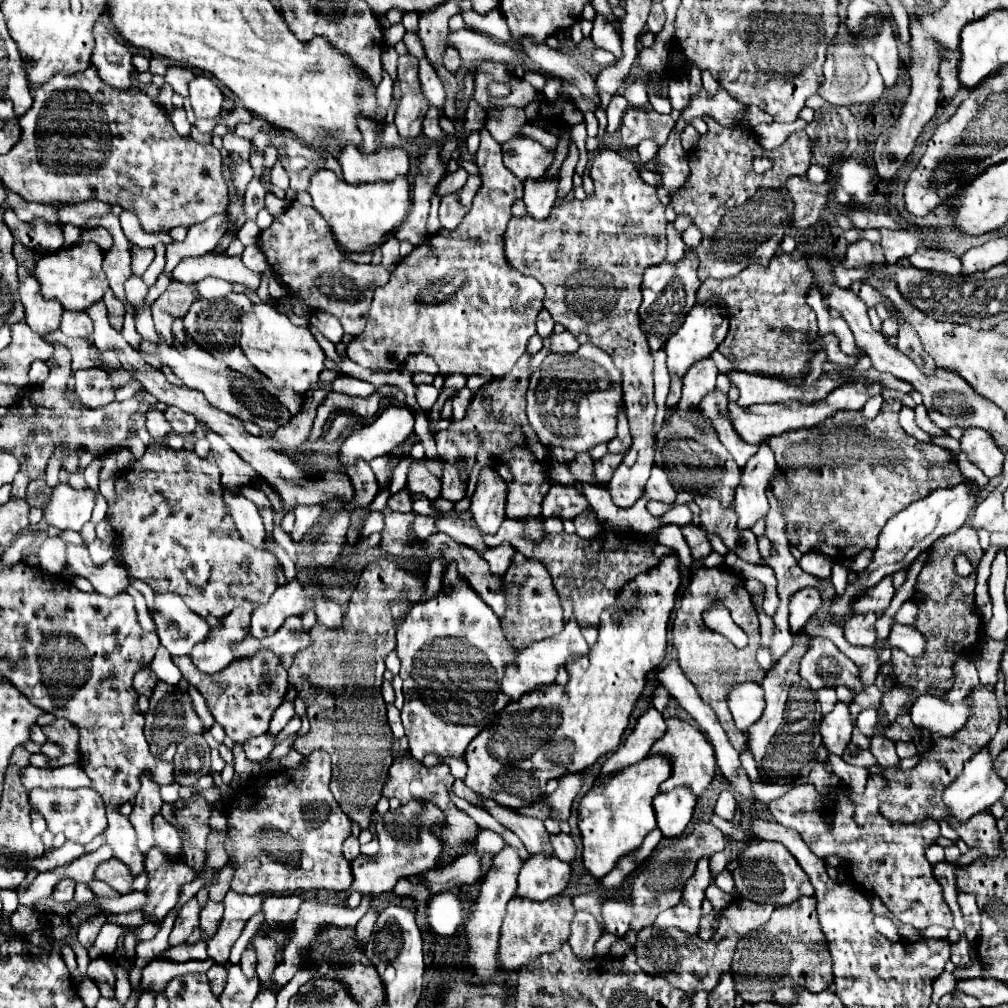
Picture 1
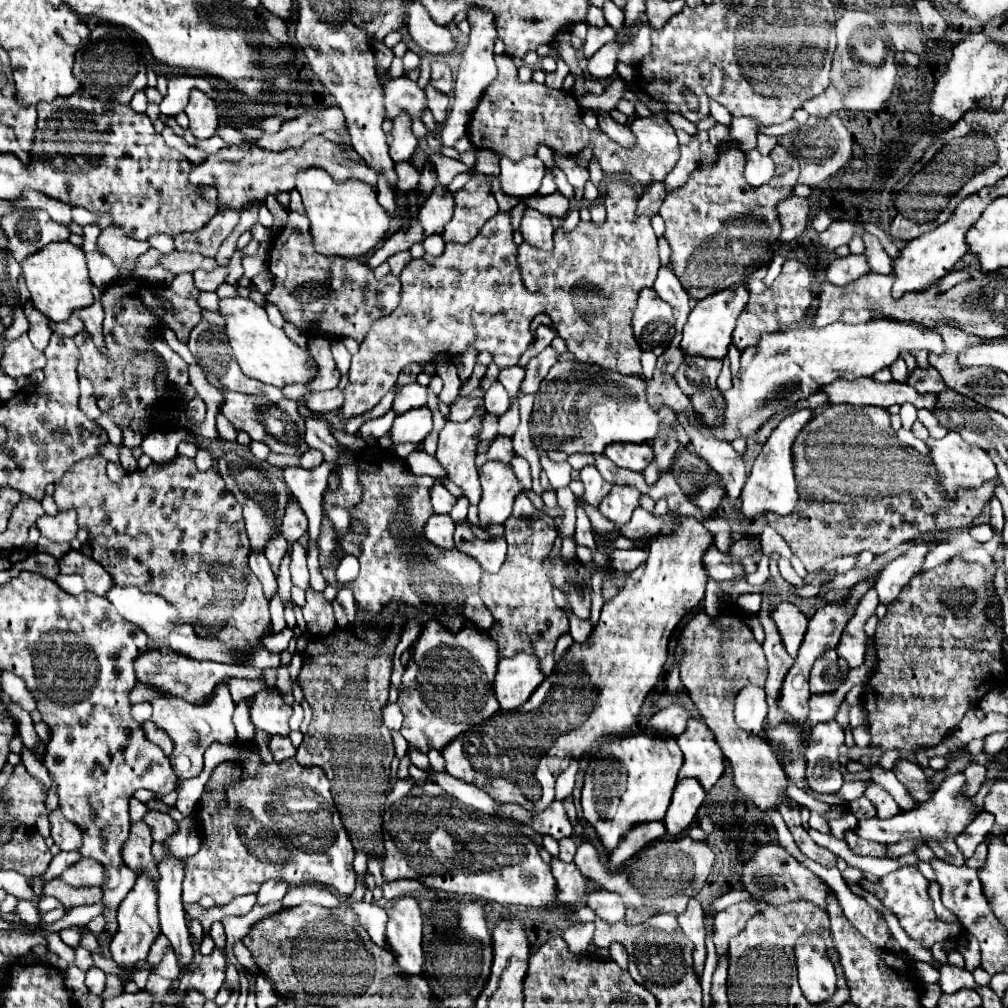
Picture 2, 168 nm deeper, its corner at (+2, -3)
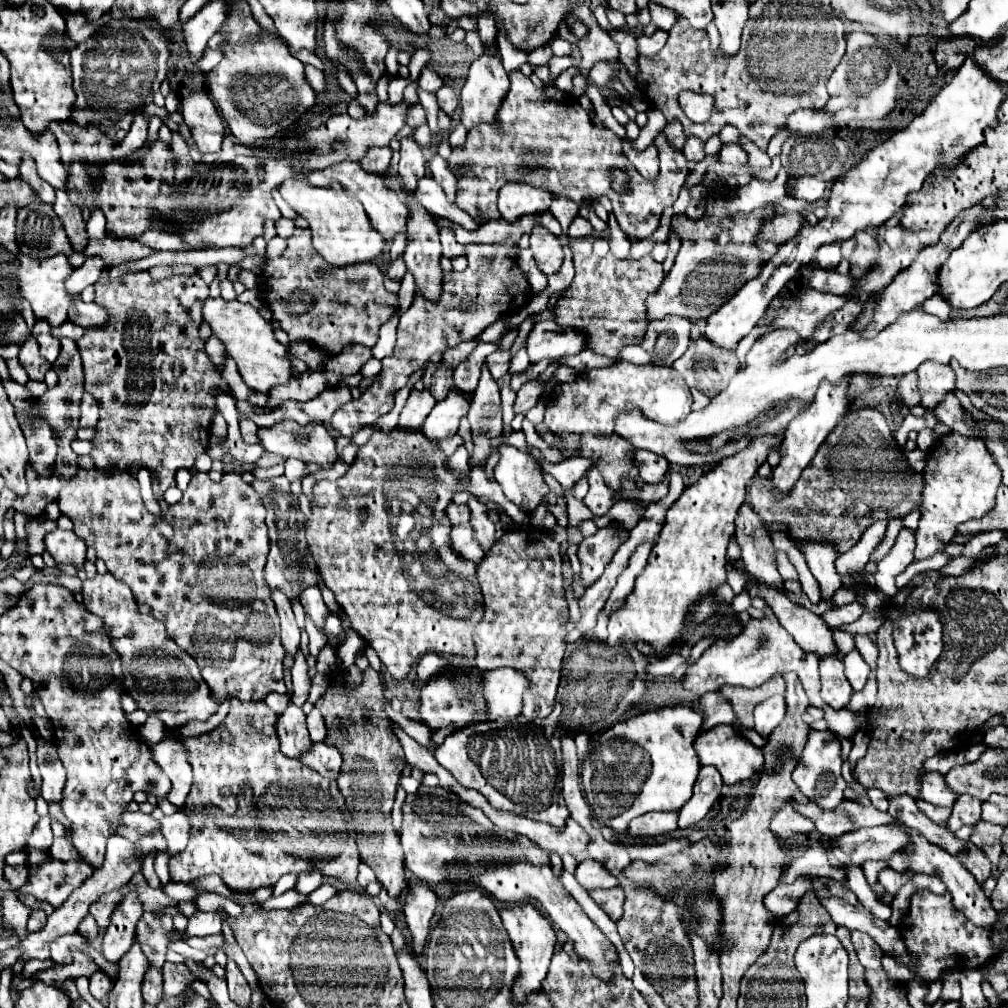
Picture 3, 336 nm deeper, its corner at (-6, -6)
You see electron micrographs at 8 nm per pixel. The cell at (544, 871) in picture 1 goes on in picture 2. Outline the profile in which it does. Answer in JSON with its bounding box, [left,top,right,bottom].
[551,857,585,903]

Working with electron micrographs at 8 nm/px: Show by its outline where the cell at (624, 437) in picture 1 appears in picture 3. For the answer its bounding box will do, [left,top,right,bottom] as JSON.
[635,450,669,484]

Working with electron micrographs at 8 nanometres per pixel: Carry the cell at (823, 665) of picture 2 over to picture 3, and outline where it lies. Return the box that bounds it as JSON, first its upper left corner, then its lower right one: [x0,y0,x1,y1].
[819,658,851,710]

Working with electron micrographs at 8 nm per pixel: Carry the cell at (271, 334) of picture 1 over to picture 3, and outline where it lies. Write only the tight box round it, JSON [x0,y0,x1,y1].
[203,298,291,392]

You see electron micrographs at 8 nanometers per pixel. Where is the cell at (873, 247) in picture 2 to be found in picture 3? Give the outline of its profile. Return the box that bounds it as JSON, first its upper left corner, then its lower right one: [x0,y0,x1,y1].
[849,232,879,278]

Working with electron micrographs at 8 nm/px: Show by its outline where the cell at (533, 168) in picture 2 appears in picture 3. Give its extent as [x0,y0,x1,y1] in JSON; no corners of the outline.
[499,184,551,222]

